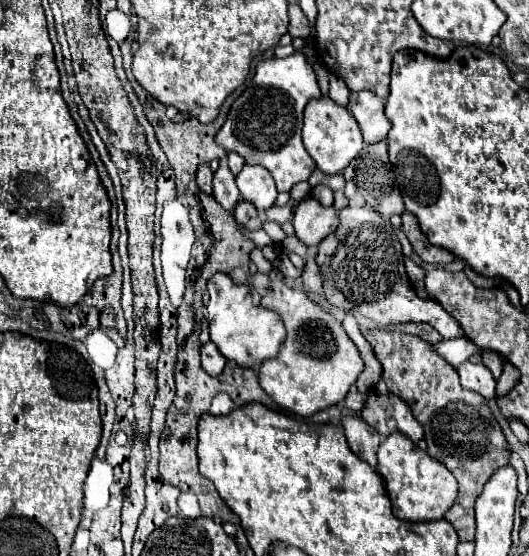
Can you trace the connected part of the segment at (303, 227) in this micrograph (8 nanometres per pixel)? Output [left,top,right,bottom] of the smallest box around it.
[293,196,339,246]

